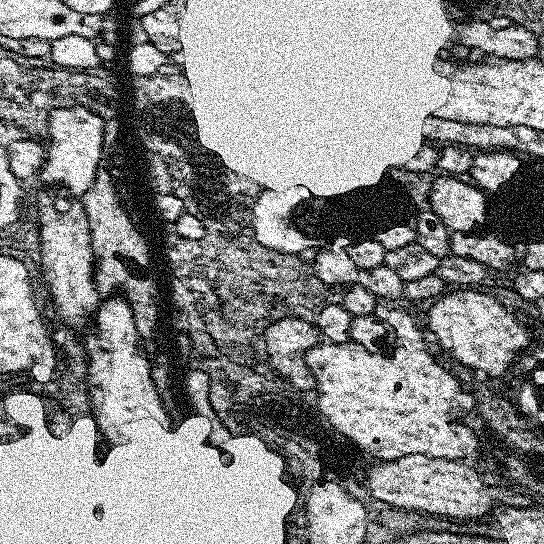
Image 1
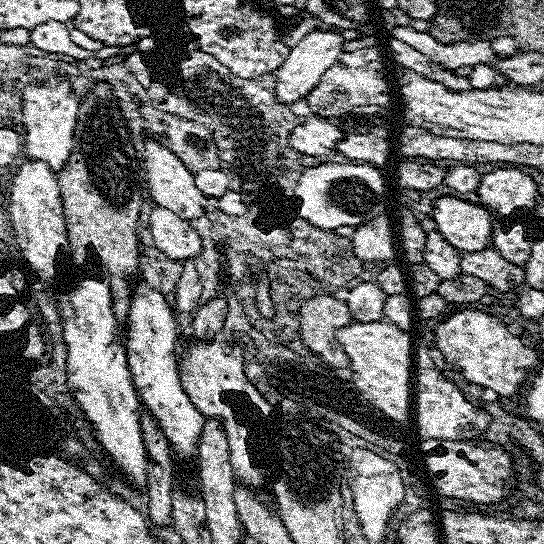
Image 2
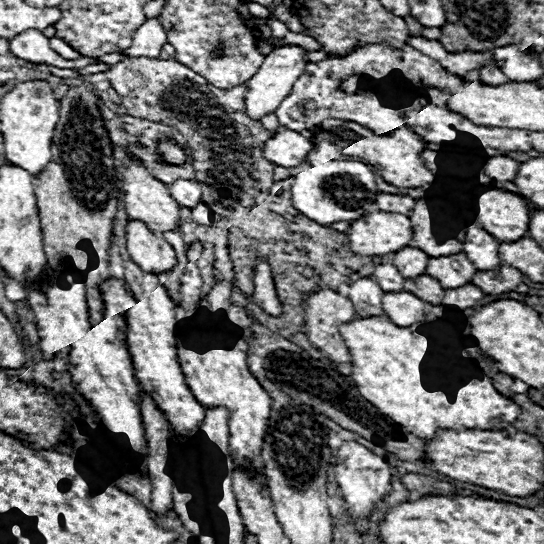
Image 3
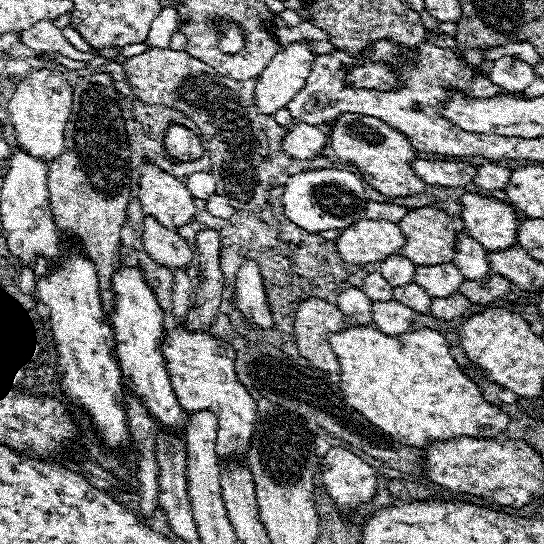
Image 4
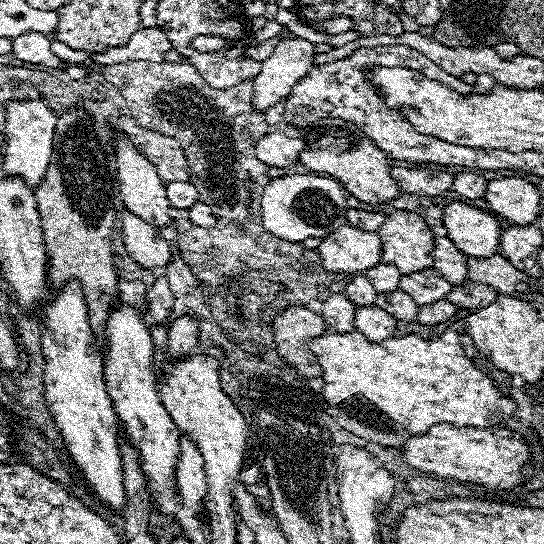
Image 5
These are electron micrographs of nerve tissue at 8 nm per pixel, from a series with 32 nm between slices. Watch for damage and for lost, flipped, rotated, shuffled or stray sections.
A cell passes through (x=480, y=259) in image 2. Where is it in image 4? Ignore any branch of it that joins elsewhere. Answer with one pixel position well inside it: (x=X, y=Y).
(x=530, y=276)

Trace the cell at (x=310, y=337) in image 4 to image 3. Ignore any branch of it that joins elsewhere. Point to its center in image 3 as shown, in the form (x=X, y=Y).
(x=325, y=312)

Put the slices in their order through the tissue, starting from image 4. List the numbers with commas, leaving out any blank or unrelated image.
4, 3, 2, 5, 1

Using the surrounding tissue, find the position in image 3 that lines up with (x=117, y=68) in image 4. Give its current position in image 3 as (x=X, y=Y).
(x=104, y=76)

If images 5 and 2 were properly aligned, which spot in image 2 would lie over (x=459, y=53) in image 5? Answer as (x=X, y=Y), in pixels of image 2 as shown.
(x=452, y=46)

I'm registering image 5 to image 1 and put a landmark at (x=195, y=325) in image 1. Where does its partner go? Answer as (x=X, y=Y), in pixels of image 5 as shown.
(x=200, y=313)

